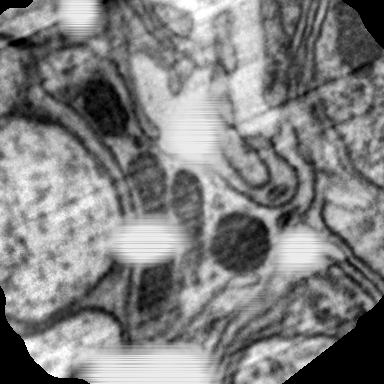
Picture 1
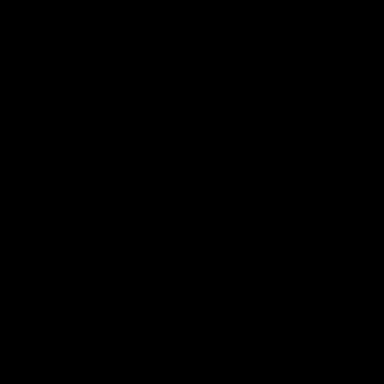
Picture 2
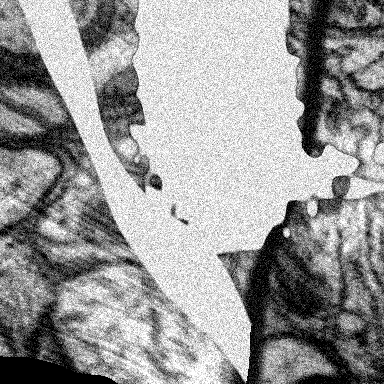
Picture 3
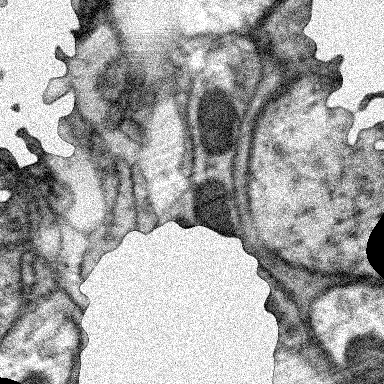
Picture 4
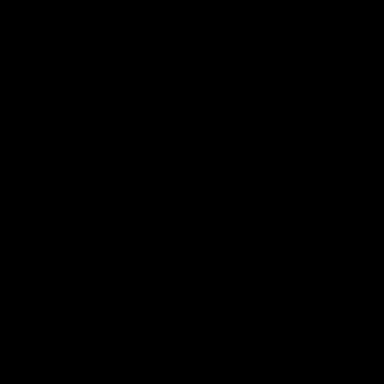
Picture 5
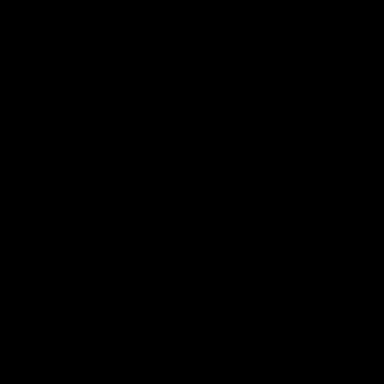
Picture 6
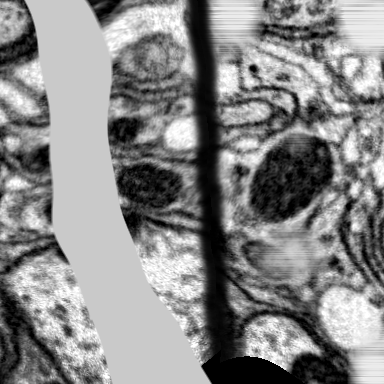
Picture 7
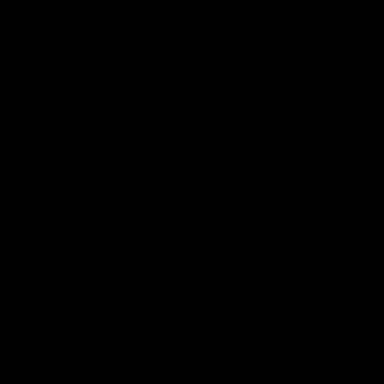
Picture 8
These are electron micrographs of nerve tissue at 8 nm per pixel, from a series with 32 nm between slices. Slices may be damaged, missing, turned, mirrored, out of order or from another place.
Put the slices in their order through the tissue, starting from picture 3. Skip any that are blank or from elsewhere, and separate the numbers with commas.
3, 1, 4, 7

